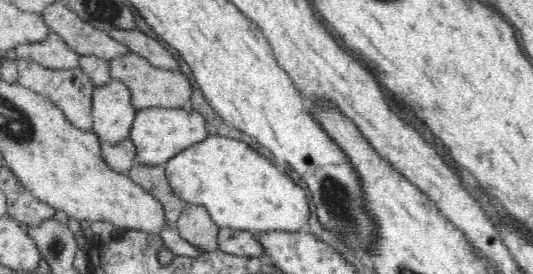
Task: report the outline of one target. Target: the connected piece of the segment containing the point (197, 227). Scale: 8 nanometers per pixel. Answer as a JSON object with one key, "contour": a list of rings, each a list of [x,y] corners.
{"contour":[[[188,205],[176,221],[175,228],[182,240],[202,252],[209,253],[219,250],[219,227],[211,221],[210,214],[202,206]]]}

